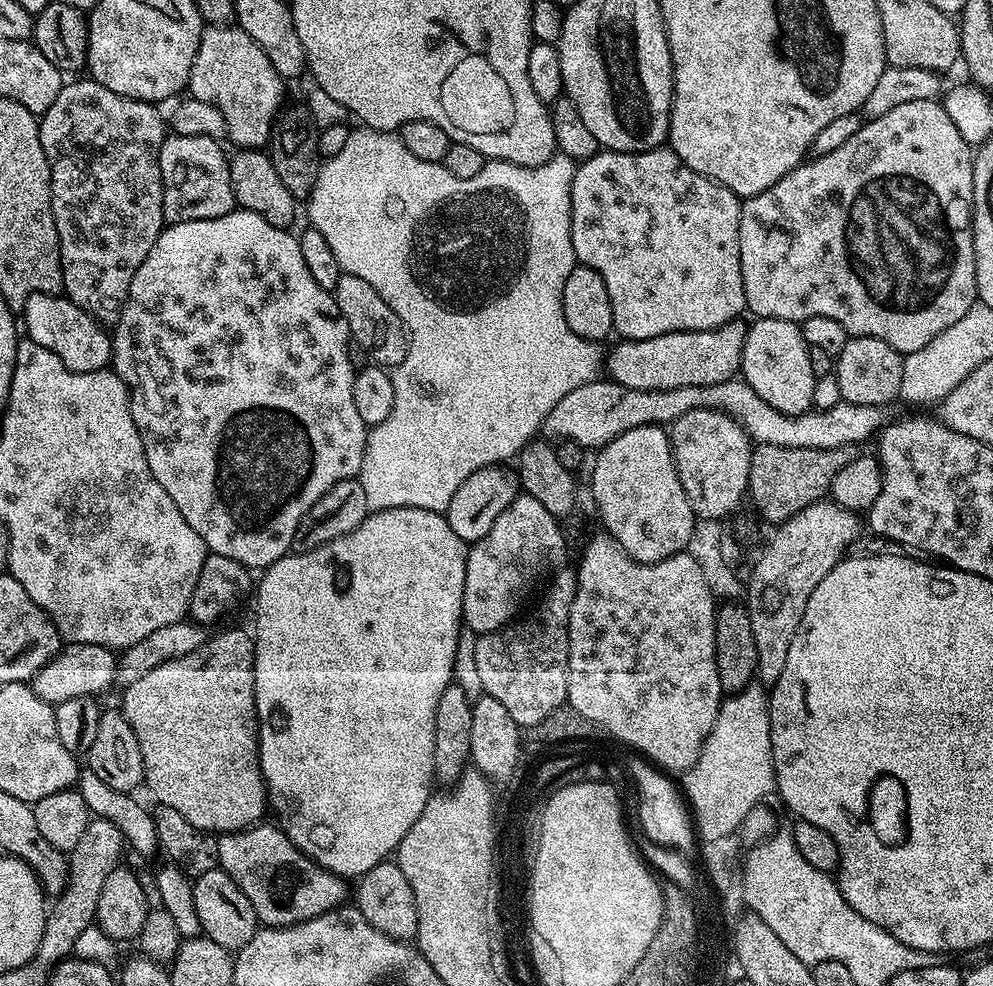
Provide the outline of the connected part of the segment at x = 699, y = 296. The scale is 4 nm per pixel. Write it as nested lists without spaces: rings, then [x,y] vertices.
[[[661,146],[645,152],[609,152],[599,150],[588,160],[579,161],[572,179],[570,190],[570,210],[572,229],[570,238],[574,242],[574,254],[585,268],[593,268],[602,274],[606,282],[606,294],[610,294],[612,307],[612,326],[617,337],[626,340],[645,340],[658,338],[667,332],[701,332],[714,330],[729,324],[731,320],[745,315],[748,303],[746,290],[742,286],[742,258],[740,257],[740,205],[741,197],[735,196],[726,186],[698,174],[681,164],[671,147]]]

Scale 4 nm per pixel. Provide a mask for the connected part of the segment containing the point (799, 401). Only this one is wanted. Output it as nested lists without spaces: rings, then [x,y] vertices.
[[[756,318],[751,322],[742,346],[739,375],[774,410],[787,416],[801,416],[812,408],[817,379],[814,370],[810,370],[809,346],[806,338],[802,338],[799,323],[782,318]]]

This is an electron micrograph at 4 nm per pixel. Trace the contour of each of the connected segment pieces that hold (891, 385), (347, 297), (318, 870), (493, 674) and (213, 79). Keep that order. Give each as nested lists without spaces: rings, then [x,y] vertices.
[[[876,336],[851,337],[842,349],[842,354],[834,360],[834,375],[841,401],[858,406],[888,406],[892,399],[900,396],[903,365],[902,353]]]
[[[341,272],[334,295],[338,310],[348,323],[351,339],[366,346],[366,354],[371,363],[392,370],[404,361],[408,353],[408,334],[404,330],[404,324],[398,318],[398,314],[394,314],[394,310],[390,310],[390,306],[382,302],[378,290],[374,290],[374,286],[366,282],[366,278]]]
[[[261,822],[240,832],[226,832],[218,839],[219,868],[250,898],[257,921],[270,928],[289,928],[318,914],[341,907],[349,899],[345,877],[326,870],[290,842],[283,828]]]
[[[572,570],[559,572],[551,577],[552,585],[536,616],[521,615],[497,632],[486,632],[477,638],[475,663],[483,695],[498,698],[510,718],[524,730],[542,722],[546,714],[554,714],[554,710],[565,707],[568,698],[568,627],[570,606],[576,597],[576,573]]]
[[[208,26],[200,35],[200,45],[198,54],[194,58],[194,66],[190,70],[187,91],[191,99],[210,102],[218,106],[222,118],[226,118],[227,139],[233,140],[237,149],[246,148],[263,149],[269,143],[274,132],[274,125],[285,107],[284,87],[286,81],[284,77],[277,74],[270,66],[270,58],[262,54],[258,42],[250,38],[239,26]]]

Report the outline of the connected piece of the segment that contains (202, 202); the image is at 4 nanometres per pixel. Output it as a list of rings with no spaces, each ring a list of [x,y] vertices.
[[[169,135],[160,148],[160,173],[162,174],[162,202],[164,219],[168,224],[198,222],[222,218],[222,214],[237,207],[230,186],[229,157],[224,156],[221,141],[205,136]]]

